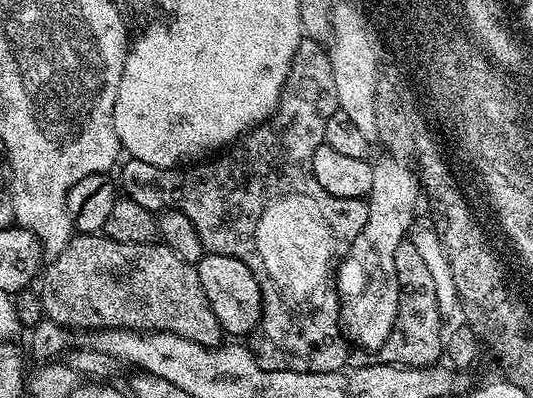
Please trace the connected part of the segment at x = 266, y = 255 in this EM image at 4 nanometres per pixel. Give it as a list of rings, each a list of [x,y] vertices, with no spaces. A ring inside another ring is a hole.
[[[303,36],[296,47],[296,55],[292,55],[290,74],[278,100],[278,108],[268,120],[254,126],[225,152],[210,159],[215,161],[207,160],[193,167],[165,169],[130,159],[126,166],[121,166],[120,189],[125,196],[151,211],[162,211],[169,207],[182,212],[193,223],[206,253],[240,259],[256,275],[261,287],[262,311],[261,319],[250,337],[253,341],[250,349],[262,370],[327,374],[328,371],[342,370],[348,366],[382,365],[382,355],[378,350],[354,349],[350,355],[349,340],[341,334],[341,298],[338,296],[336,276],[339,263],[367,223],[369,204],[363,198],[344,199],[343,196],[329,195],[323,188],[314,189],[314,193],[296,193],[262,191],[258,185],[250,185],[250,181],[266,181],[266,177],[274,177],[274,181],[278,181],[278,177],[282,177],[282,169],[294,169],[298,161],[311,157],[310,149],[316,151],[316,147],[324,144],[328,115],[338,109],[335,76],[327,46]],[[290,335],[306,341],[290,341]]]

